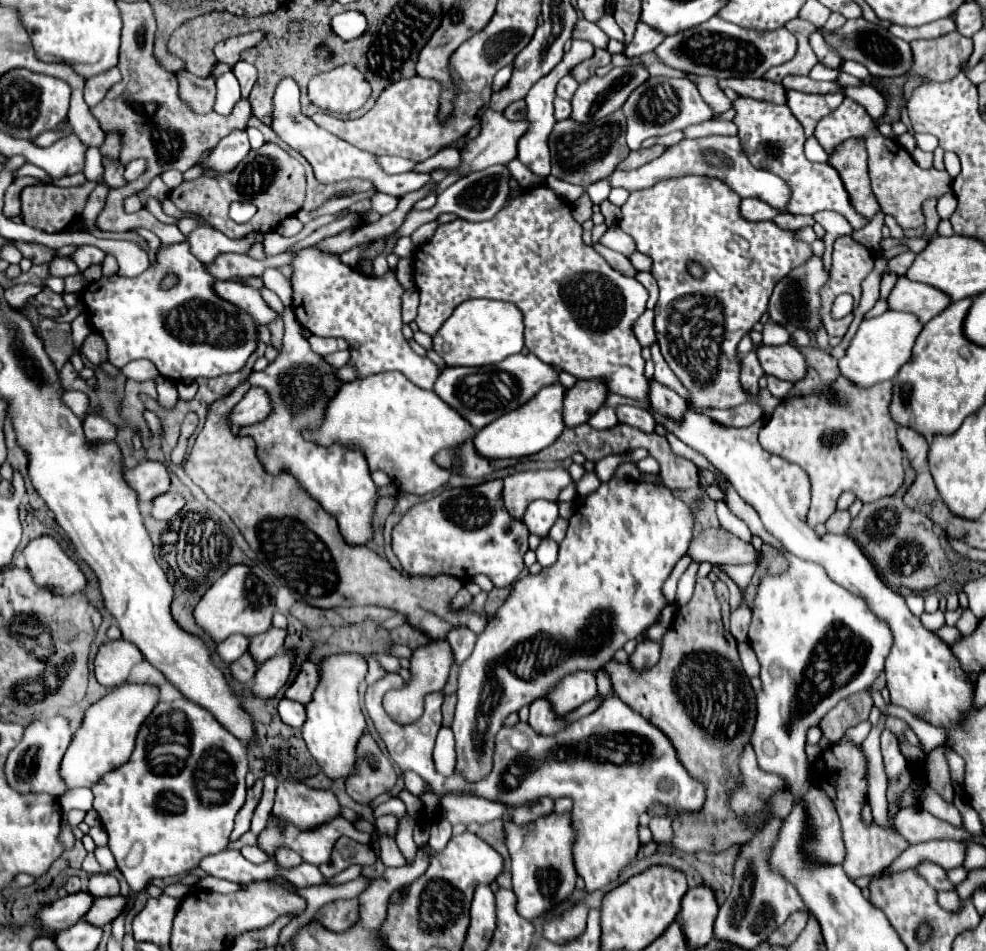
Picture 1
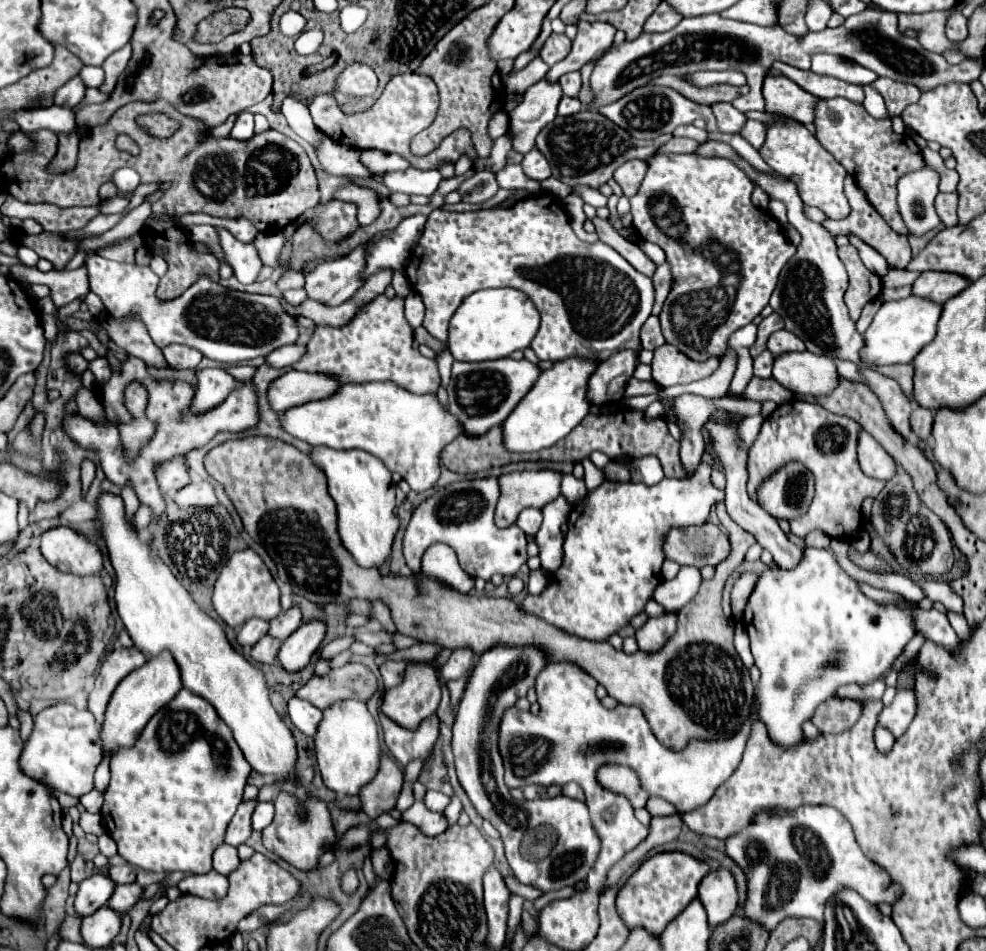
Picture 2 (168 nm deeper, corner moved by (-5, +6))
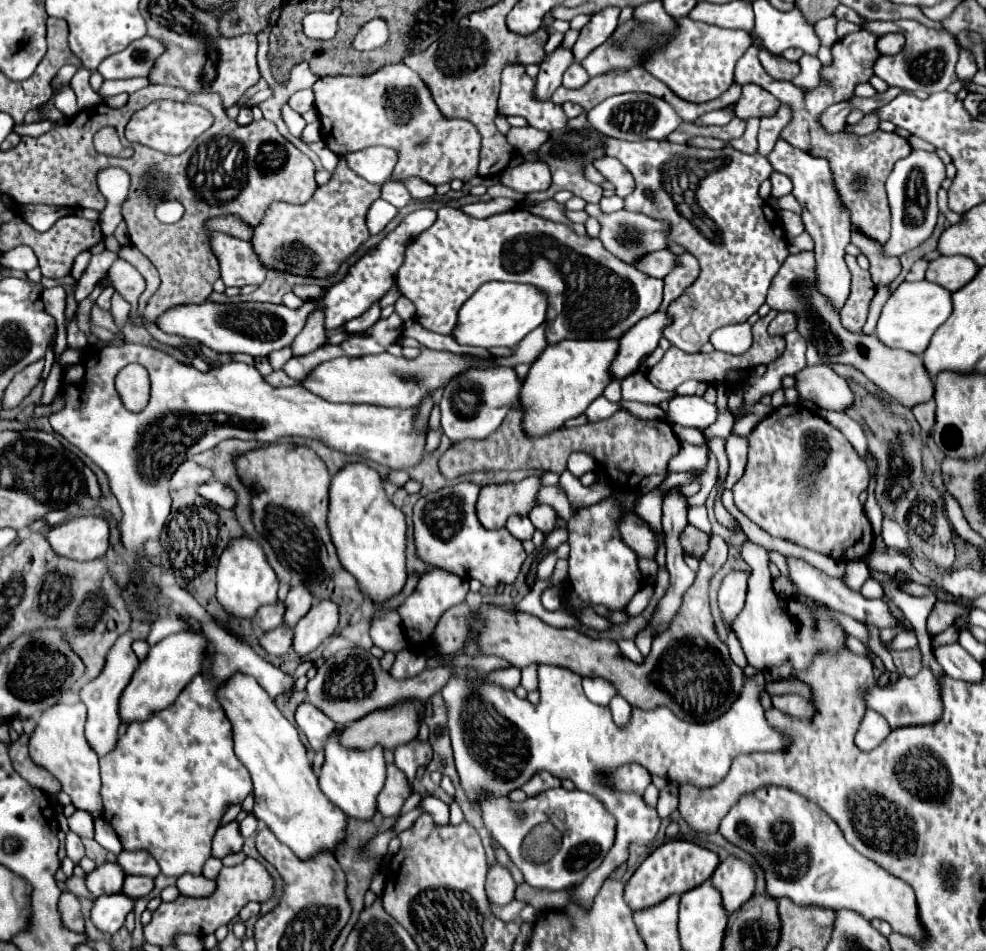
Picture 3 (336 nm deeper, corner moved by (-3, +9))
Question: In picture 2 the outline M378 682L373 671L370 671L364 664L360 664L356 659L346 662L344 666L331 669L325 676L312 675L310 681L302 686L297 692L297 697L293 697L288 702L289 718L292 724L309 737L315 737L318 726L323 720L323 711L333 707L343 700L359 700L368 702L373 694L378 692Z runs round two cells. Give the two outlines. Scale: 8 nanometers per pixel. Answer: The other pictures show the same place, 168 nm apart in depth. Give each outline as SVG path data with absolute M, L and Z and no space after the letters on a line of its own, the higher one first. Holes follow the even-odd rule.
M353 659L344 666L331 669L325 676L312 675L310 681L298 690L297 697L326 711L343 700L366 703L378 692L378 685L373 671Z
M293 697L288 702L287 708L292 724L306 736L315 737L318 726L323 720L323 711L298 697Z

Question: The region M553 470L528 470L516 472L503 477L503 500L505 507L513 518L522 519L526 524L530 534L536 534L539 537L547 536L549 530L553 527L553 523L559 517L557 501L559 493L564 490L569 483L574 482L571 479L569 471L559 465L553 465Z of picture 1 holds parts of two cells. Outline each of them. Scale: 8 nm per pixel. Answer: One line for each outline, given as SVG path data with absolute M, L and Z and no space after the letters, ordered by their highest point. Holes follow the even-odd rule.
M553 465L553 470L528 470L516 472L503 477L503 500L505 507L513 518L522 519L527 507L537 499L557 502L559 493L564 490L571 479L569 471L559 465Z
M537 499L527 507L522 522L526 524L530 534L536 534L539 537L547 536L559 517L557 505L552 500Z

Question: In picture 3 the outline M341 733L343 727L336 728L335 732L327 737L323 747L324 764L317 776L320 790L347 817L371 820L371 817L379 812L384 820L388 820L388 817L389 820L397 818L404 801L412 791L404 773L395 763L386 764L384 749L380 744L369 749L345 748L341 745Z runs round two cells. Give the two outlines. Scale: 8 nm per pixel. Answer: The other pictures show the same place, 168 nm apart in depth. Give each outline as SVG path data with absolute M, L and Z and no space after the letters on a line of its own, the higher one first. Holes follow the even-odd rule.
M343 727L336 728L335 732L327 737L323 747L324 764L317 776L320 790L347 817L371 820L371 817L377 813L377 796L384 788L387 776L384 749L380 744L373 745L369 749L345 748L341 745L341 733Z
M395 763L388 764L384 788L377 796L377 812L382 814L384 820L388 820L388 817L389 820L397 818L411 791L412 787L408 784L404 773L396 767Z

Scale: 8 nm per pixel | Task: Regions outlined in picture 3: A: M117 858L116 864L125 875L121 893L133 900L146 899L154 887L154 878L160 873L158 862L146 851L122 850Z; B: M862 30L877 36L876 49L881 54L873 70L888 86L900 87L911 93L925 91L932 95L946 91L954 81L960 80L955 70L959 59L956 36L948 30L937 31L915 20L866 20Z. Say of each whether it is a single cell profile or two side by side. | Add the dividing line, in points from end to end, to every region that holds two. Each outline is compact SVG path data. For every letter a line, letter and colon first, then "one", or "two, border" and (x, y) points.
A: two, border (125, 876), (137, 874), (153, 878)
B: two, border (877, 37), (885, 31), (898, 31), (905, 38), (905, 43), (898, 52), (880, 54)

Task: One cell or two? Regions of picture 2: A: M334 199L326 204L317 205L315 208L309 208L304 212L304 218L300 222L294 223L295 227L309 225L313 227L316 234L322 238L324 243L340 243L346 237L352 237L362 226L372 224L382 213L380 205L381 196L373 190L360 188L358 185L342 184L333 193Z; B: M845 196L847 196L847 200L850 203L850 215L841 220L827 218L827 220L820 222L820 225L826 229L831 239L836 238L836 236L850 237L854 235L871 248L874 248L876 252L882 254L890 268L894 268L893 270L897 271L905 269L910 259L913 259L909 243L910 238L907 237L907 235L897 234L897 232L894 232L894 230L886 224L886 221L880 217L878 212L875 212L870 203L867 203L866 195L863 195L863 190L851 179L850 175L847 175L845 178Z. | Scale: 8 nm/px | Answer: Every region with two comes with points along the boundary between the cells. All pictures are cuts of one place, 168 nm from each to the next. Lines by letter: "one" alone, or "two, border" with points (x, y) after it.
A: two, border (334, 199), (351, 201), (357, 208), (356, 216), (361, 224)
B: one

